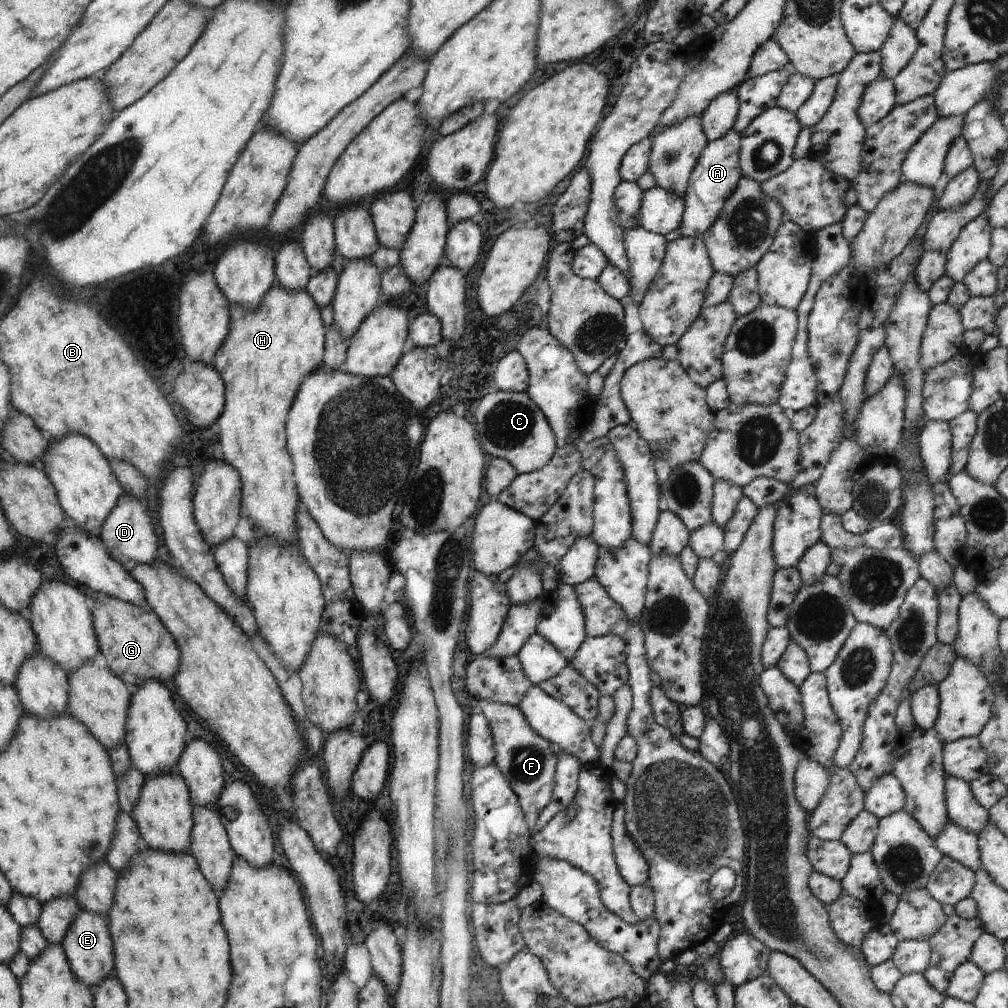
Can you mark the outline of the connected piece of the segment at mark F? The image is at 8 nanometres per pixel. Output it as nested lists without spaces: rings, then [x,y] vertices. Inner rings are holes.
[[[479,700],[476,708],[484,715],[490,726],[494,740],[494,764],[506,777],[506,782],[510,783],[510,788],[518,798],[518,804],[526,816],[526,824],[533,831],[536,828],[536,820],[540,818],[540,812],[554,798],[554,772],[556,772],[556,764],[558,764],[557,752],[552,750],[552,743],[542,736],[538,736],[538,733],[530,728],[519,708],[509,704],[490,702],[490,700]]]

